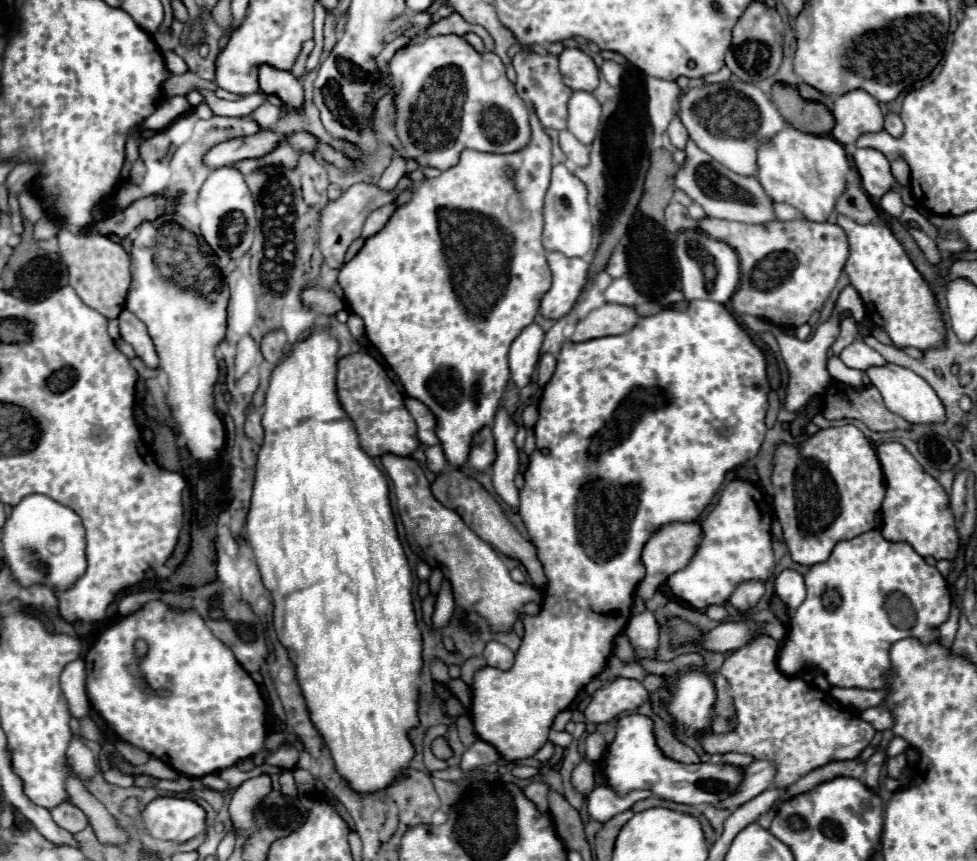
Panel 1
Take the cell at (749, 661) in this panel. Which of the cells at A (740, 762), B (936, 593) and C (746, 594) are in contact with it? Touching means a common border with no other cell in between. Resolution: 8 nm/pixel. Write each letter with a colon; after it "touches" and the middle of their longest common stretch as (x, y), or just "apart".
A: touches (740, 753)
B: touches (780, 667)
C: apart

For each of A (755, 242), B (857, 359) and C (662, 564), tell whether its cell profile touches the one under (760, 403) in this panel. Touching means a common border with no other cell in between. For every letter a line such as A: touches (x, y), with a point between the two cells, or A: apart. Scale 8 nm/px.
A: touches (732, 312)
B: apart
C: touches (647, 541)

